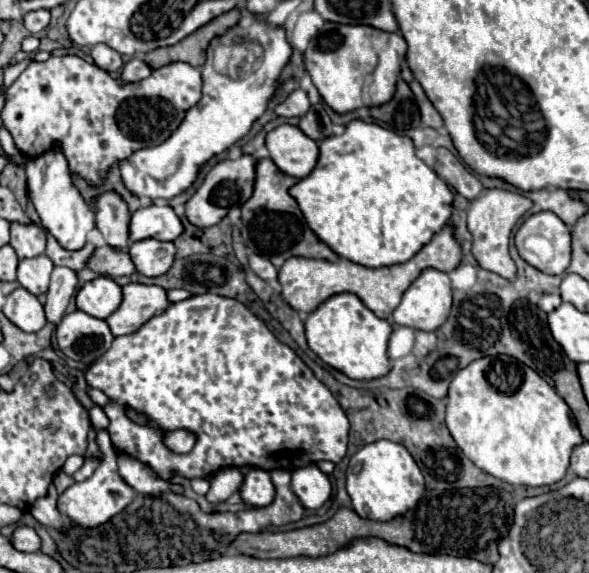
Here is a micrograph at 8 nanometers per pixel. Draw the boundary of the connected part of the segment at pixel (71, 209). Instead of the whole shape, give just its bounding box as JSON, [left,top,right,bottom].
[26,148,94,250]

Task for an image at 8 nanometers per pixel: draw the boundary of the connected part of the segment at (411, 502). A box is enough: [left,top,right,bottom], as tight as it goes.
[346,440,424,520]

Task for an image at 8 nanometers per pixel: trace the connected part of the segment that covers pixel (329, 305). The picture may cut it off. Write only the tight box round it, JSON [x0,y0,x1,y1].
[306,294,392,380]

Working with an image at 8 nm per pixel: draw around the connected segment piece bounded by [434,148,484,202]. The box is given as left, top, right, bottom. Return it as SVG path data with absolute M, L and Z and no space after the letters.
M438 148L438 162L434 166L434 172L444 178L444 182L448 186L452 186L458 194L462 194L466 200L474 200L480 196L480 192L484 190L482 182L446 148Z

